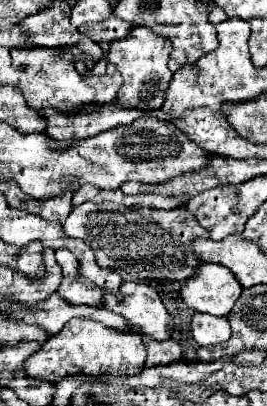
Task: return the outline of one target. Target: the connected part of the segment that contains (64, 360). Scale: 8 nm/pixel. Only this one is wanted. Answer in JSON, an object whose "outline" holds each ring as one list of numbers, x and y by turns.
{"outline":[[72,319,60,333,48,339,42,345,42,349,26,361,26,371,34,379,54,383,62,377,74,377,74,375,92,375,92,377,136,375,144,369,144,363,146,363,146,349,138,333,110,329,90,319]]}

